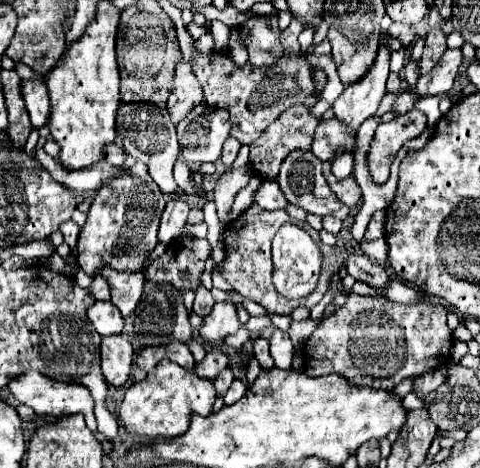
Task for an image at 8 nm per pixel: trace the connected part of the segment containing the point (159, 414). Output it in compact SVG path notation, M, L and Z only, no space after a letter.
M162 359L162 363L154 367L150 377L128 387L120 407L120 423L128 435L136 435L148 441L154 441L158 437L172 439L188 431L192 413L202 417L210 415L214 399L214 383L206 383L206 379L198 379L192 371L182 371L182 367L178 367L176 363Z

